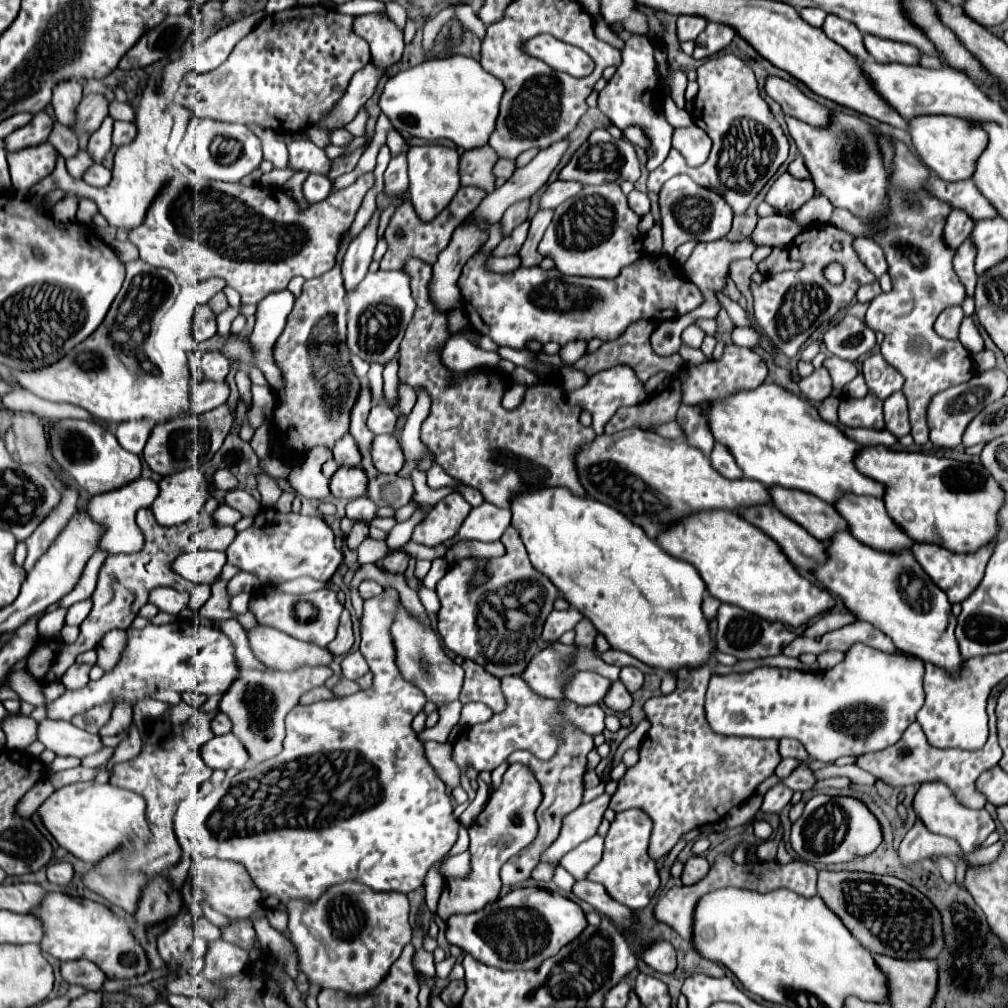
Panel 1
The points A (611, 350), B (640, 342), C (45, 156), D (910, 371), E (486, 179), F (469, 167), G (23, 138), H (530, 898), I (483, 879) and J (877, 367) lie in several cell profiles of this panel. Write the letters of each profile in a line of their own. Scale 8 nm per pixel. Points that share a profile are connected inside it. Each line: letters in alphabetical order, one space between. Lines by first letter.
A B
C
D
E F
G
H
I
J

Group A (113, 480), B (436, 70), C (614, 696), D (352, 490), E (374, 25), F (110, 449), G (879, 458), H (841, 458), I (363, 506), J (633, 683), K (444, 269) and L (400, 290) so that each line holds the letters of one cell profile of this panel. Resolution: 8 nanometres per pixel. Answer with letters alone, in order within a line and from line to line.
A F
B
C
D
E
G
H
I
J
K
L

